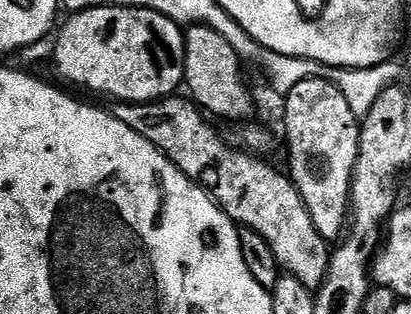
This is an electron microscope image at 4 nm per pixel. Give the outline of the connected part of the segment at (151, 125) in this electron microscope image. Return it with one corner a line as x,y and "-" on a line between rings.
177,94
168,96
165,100
153,100
151,104
116,102
111,105
110,111
118,118
118,122
142,134
142,138
146,138
167,160
174,166
178,166
182,174
186,174
194,183
199,184
219,204
223,212
231,220
236,221
237,225
257,232
272,247
272,252
276,255
277,262
284,267
285,273
295,276
306,288
311,290
320,288
327,277
330,244
322,238
322,234
318,234
312,215
308,213
304,199
300,196
300,191
285,173
283,176
278,169
271,168
264,160
259,160
256,157
259,155
249,154
247,151
239,152
238,149
231,148
216,133
215,126
211,124
213,121
191,99
183,95

